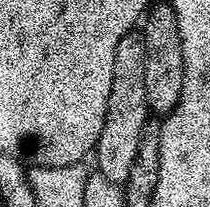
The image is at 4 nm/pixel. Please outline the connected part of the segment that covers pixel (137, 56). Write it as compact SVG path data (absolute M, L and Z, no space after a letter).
M133 32L118 40L118 52L114 60L114 80L110 88L110 104L106 108L106 124L96 141L94 159L95 169L103 178L123 184L130 176L134 156L138 156L140 141L144 135L144 125L150 121L147 100L146 80L144 79L144 60L147 56L144 35Z

